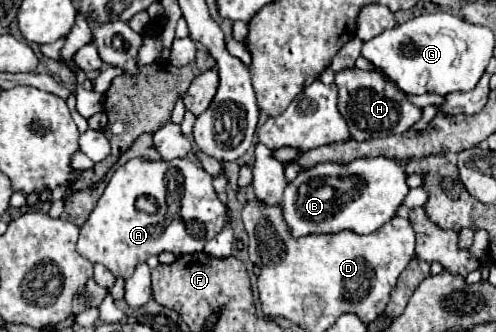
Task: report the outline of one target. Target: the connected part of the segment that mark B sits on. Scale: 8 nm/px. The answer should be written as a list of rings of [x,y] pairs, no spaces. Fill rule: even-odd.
[[[359,158],[349,164],[317,164],[315,168],[301,170],[285,188],[283,220],[293,238],[307,234],[335,234],[343,230],[355,234],[375,232],[395,216],[407,196],[409,186],[405,178],[405,166],[389,158]],[[329,178],[335,178],[337,182],[331,184]]]

